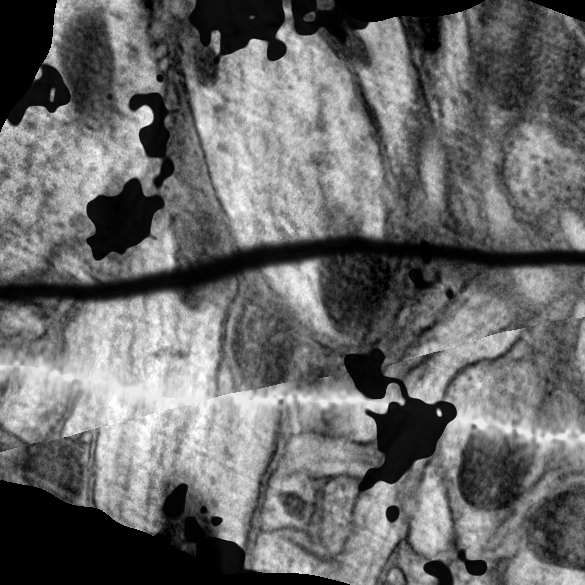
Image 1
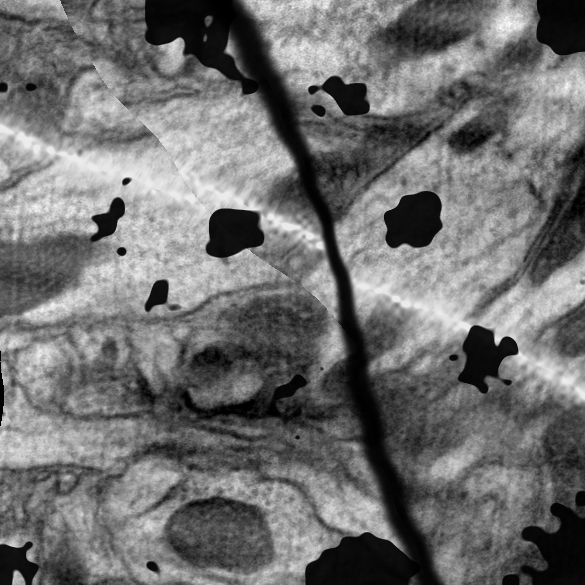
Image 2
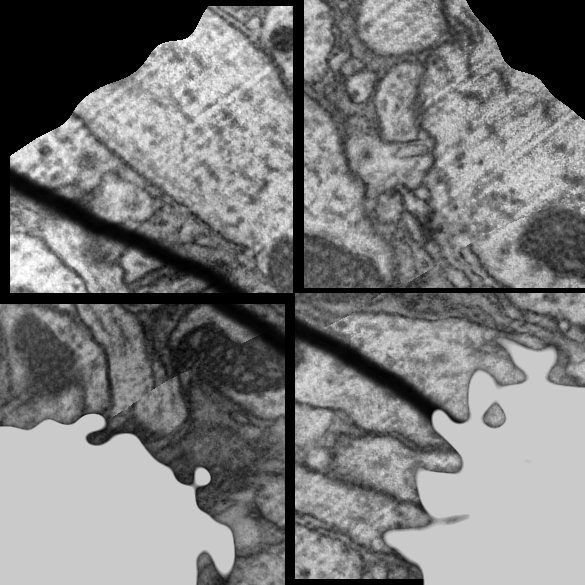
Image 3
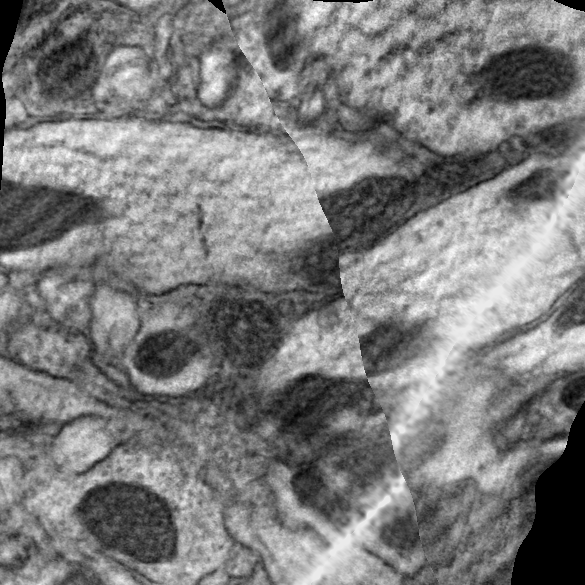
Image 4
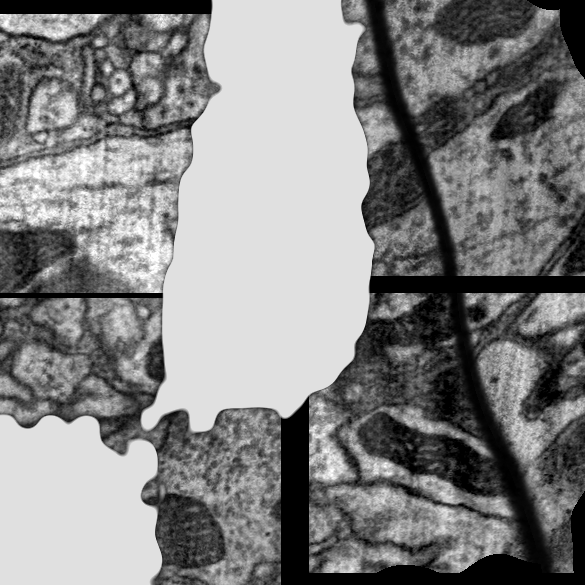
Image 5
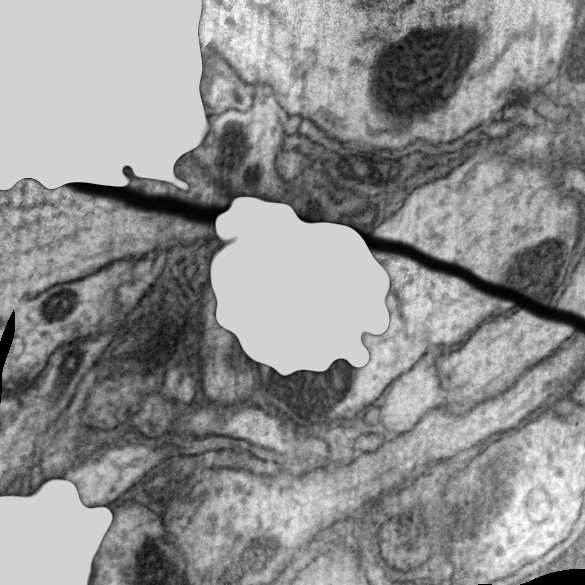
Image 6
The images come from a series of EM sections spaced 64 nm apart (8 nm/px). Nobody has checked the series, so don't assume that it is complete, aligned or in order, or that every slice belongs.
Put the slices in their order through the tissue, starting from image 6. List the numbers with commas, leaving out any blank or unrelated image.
6, 3, 1, 2, 4, 5

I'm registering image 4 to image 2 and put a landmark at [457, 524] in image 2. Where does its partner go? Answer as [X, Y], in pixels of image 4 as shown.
[426, 536]

